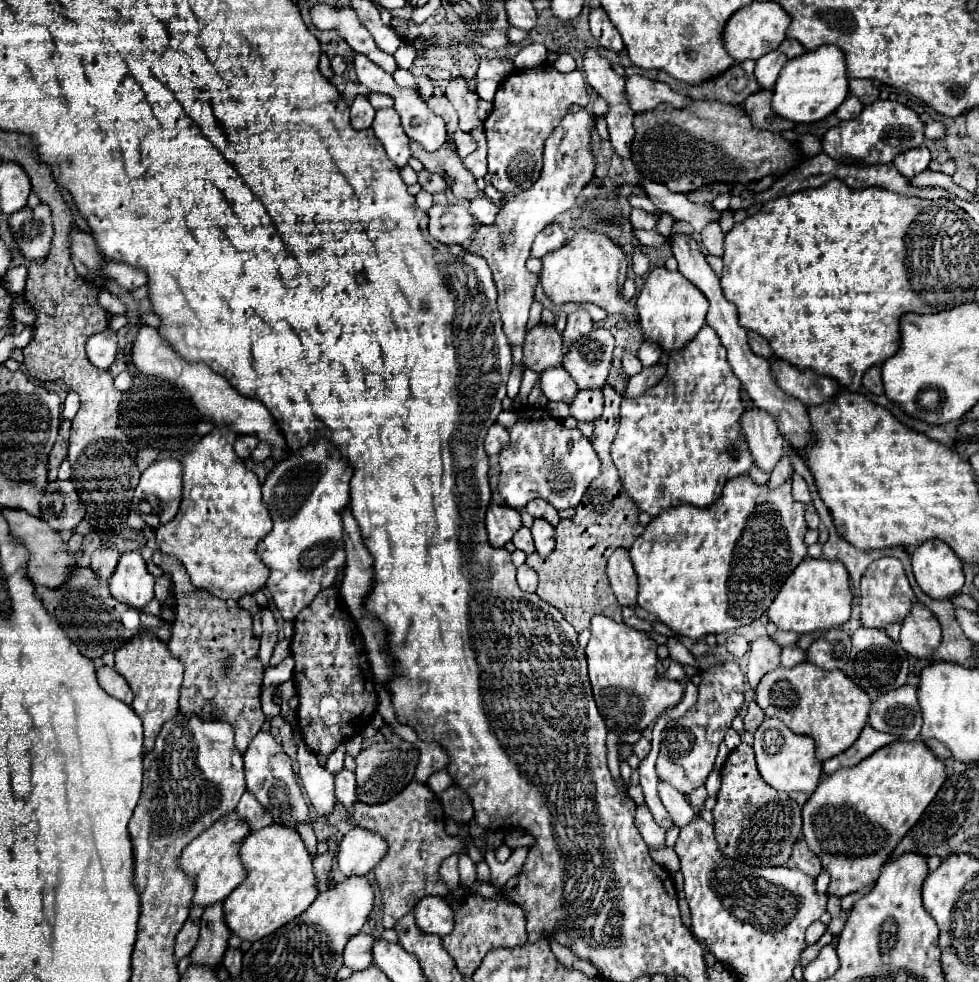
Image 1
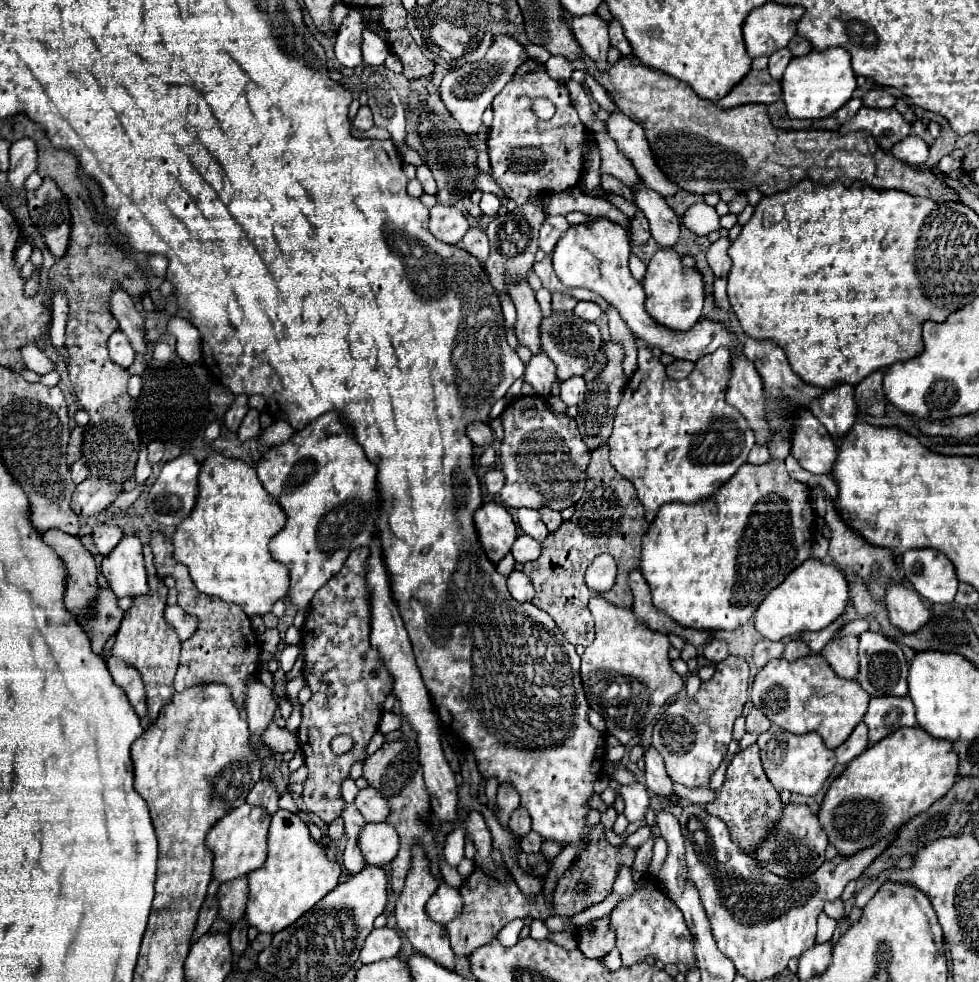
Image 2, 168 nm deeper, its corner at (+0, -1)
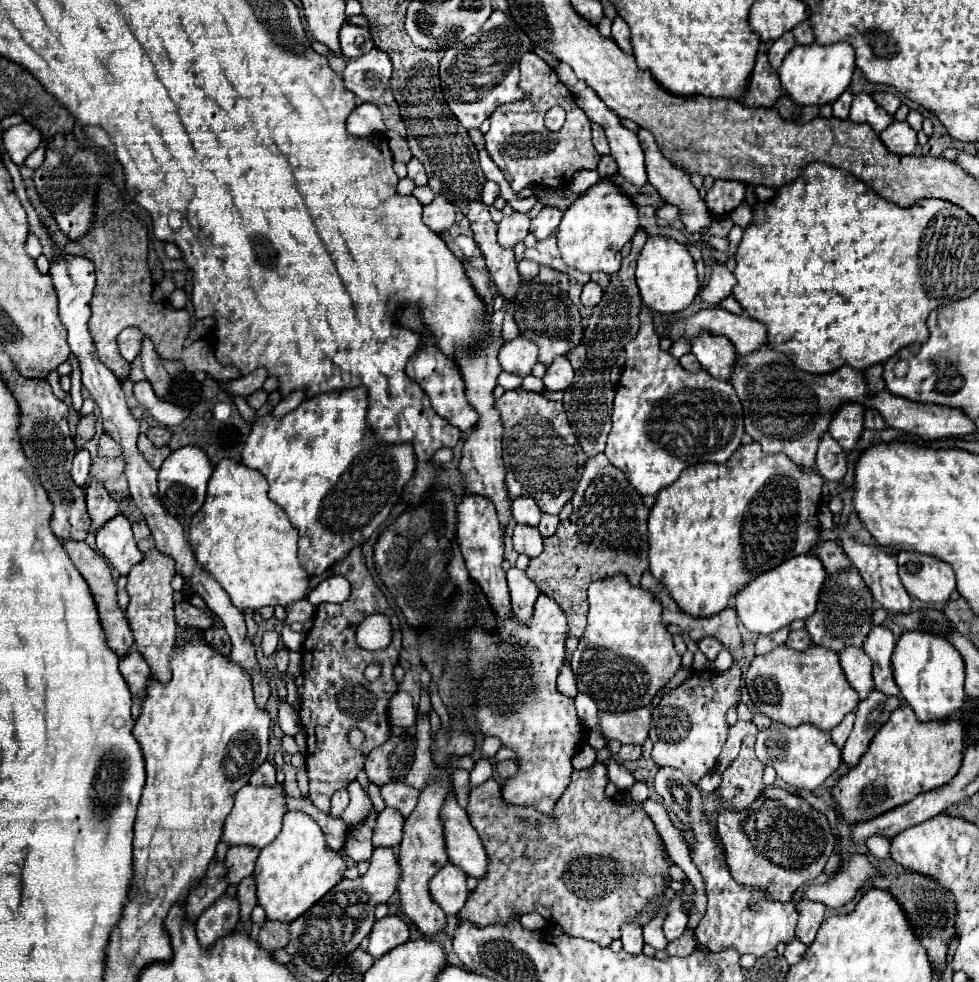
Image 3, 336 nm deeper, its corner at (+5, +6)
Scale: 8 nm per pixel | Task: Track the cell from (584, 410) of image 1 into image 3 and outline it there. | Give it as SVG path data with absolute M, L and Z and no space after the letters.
M557 356L549 366L547 366L547 372L543 376L543 384L547 390L551 392L559 392L559 390L565 390L567 384L571 384L573 380L573 368L567 360L567 356Z

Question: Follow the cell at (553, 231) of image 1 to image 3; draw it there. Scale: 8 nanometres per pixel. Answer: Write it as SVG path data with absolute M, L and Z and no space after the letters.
M545 206L533 220L531 220L531 232L535 234L537 240L545 240L547 236L551 236L559 222L563 218L563 212L557 210L557 208L551 208L551 206Z

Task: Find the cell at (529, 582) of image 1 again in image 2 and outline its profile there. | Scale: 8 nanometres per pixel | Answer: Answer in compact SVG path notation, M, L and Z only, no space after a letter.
M512 571L508 577L508 591L516 601L532 601L534 599L534 585L524 575L524 571Z

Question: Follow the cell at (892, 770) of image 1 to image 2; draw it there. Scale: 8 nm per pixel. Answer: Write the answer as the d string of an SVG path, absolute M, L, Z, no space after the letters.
M908 727L870 745L864 755L856 757L832 781L816 817L828 835L828 843L838 849L838 855L852 857L896 833L898 827L920 811L926 811L952 787L956 775L958 755L952 743L932 739L920 727Z

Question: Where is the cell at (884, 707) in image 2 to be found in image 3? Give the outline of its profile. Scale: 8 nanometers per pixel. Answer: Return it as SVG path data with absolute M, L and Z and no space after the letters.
M873 690L867 700L859 702L855 728L843 746L843 762L849 768L859 764L859 760L867 752L877 728L881 728L889 720L891 712L897 706L899 706L897 698L889 698L877 690Z

